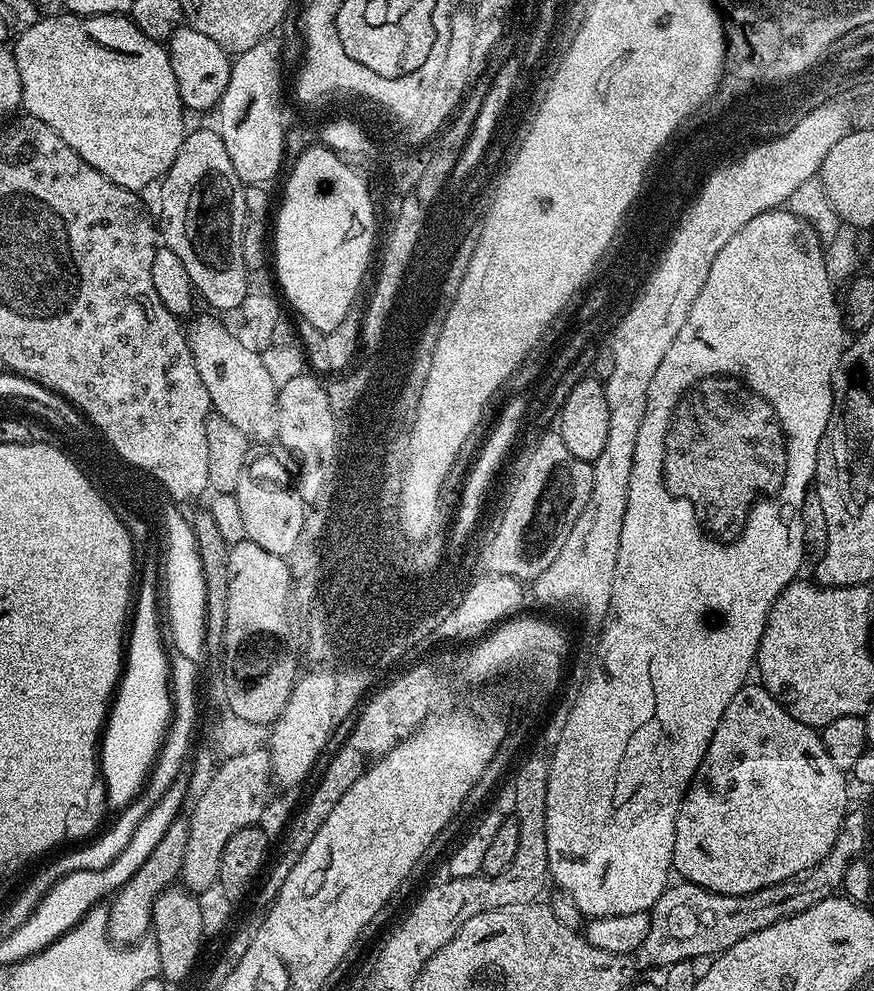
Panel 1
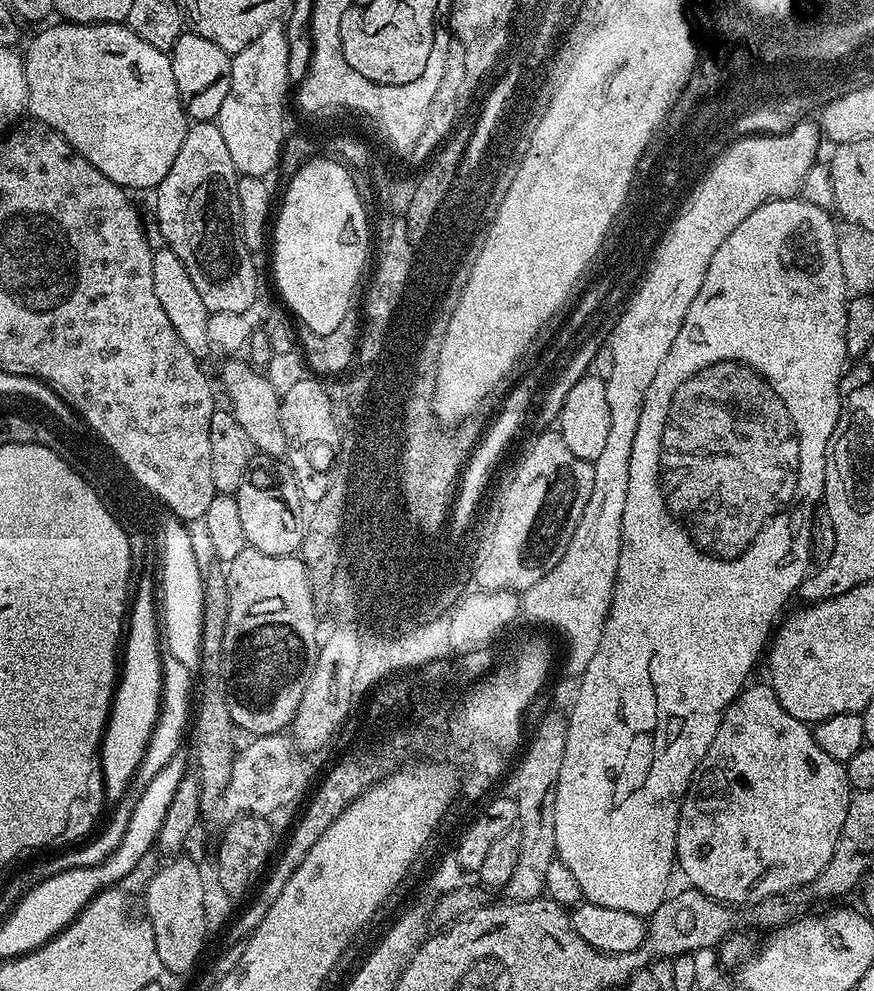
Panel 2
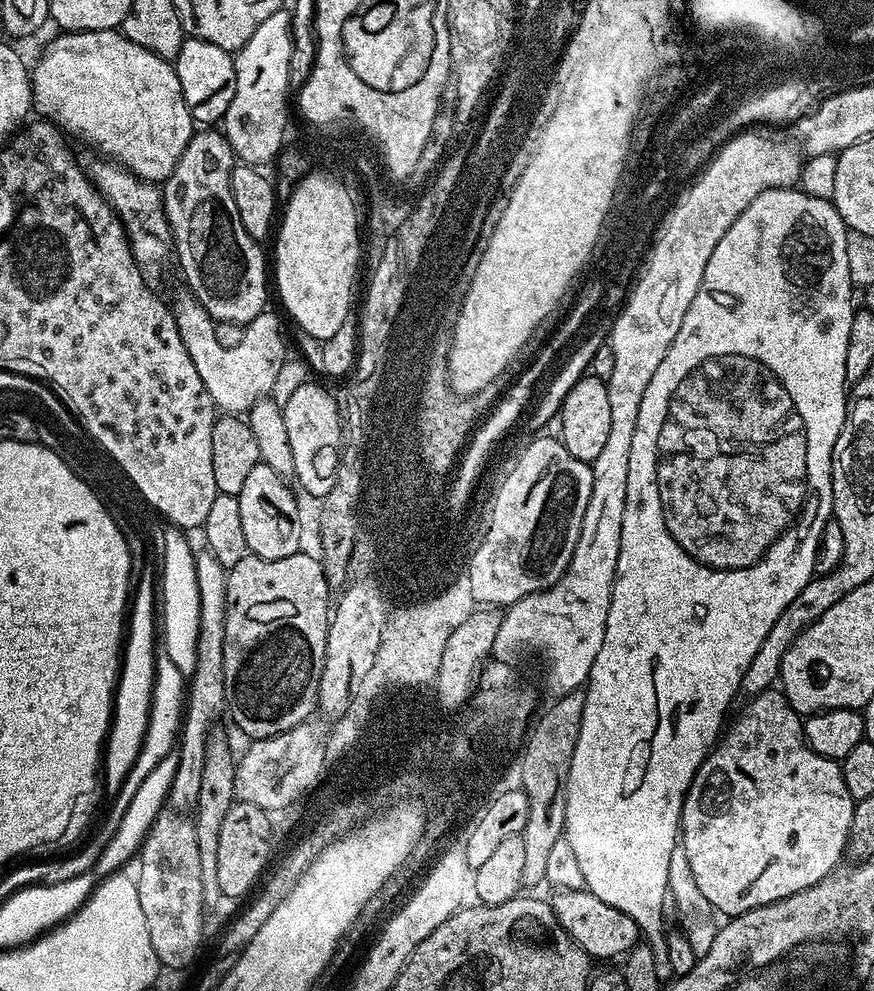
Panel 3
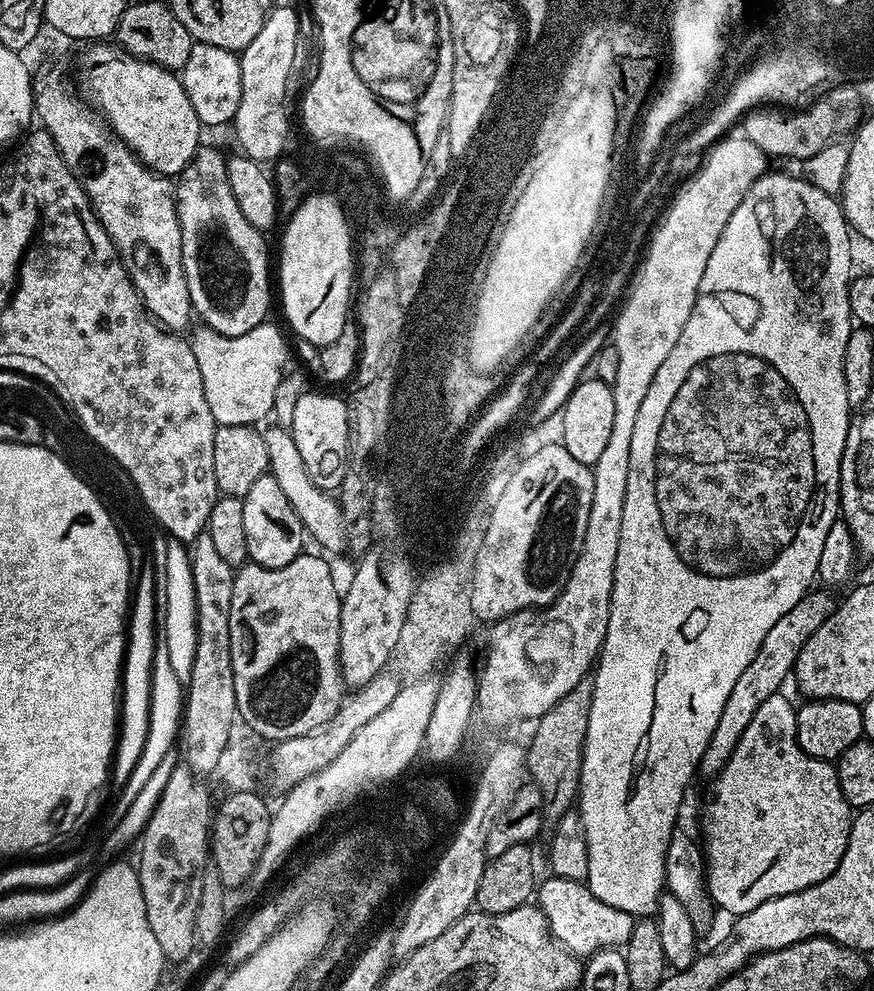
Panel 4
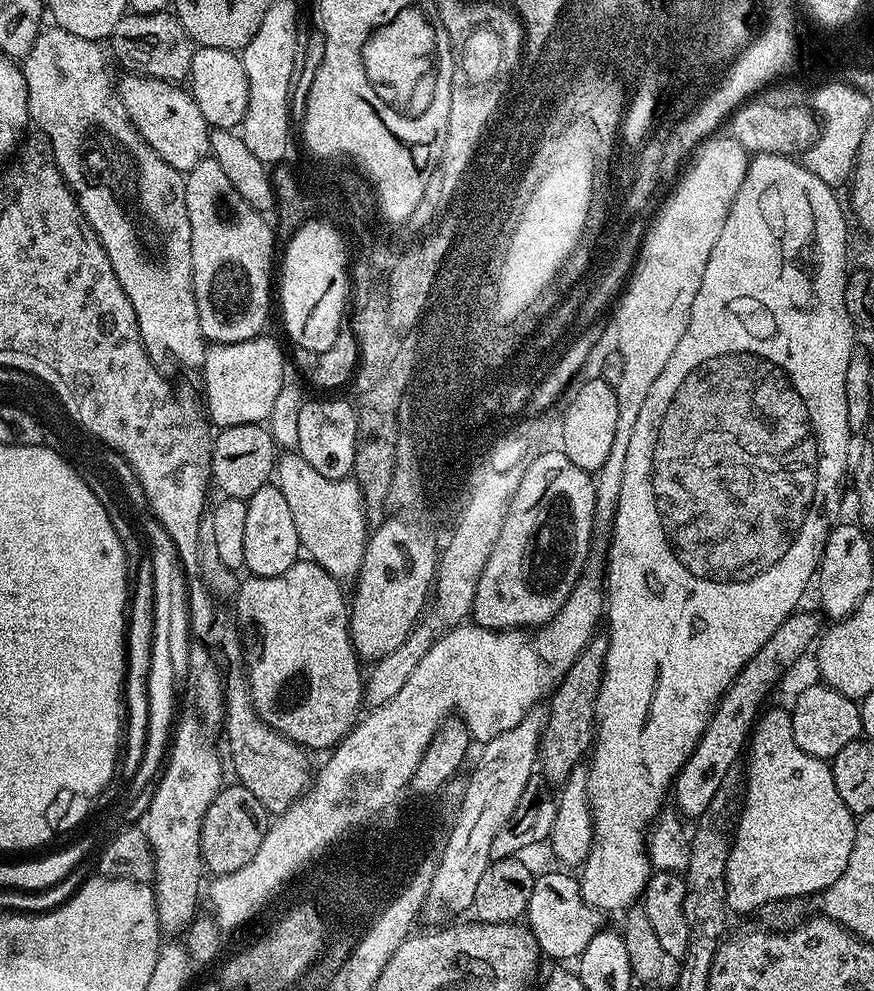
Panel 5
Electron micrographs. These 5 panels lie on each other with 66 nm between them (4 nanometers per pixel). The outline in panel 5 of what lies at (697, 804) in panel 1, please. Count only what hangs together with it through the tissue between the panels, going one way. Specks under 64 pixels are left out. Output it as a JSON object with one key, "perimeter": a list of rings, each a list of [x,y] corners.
{"perimeter":[[[770,708],[757,719],[746,748],[748,789],[744,792],[744,809],[741,812],[739,809],[734,820],[734,835],[725,864],[725,898],[733,913],[752,912],[763,904],[792,900],[795,896],[815,897],[838,882],[838,874],[846,870],[850,850],[854,850],[857,817],[842,802],[829,761],[806,754],[794,742],[791,715],[785,709],[783,712]]]}

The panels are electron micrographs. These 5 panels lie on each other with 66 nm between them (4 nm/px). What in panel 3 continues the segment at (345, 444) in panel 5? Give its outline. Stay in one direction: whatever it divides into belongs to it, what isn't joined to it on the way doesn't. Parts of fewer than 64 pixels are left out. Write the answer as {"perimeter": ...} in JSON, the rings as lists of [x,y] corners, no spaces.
{"perimeter":[[[306,382],[290,394],[290,398],[282,405],[286,434],[290,438],[290,454],[294,454],[294,480],[297,480],[304,492],[309,496],[325,496],[335,484],[335,472],[340,466],[341,421],[337,397],[320,384]]]}

